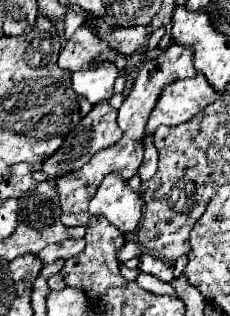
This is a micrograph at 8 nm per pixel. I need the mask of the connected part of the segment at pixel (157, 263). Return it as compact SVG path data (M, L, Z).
M142 254L140 256L140 264L138 264L140 272L146 272L146 274L152 274L156 278L160 278L162 282L170 282L174 278L174 268L170 262L166 260L160 260L156 256L150 256L150 254Z

